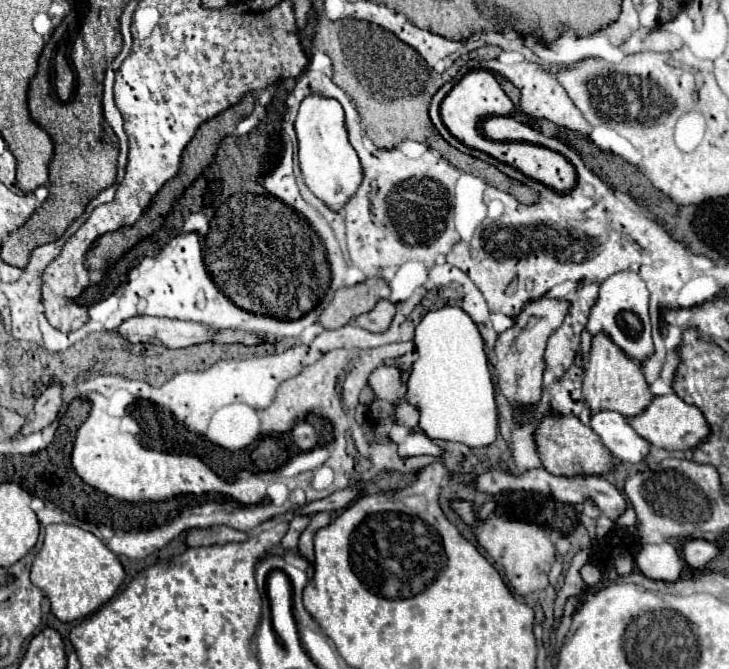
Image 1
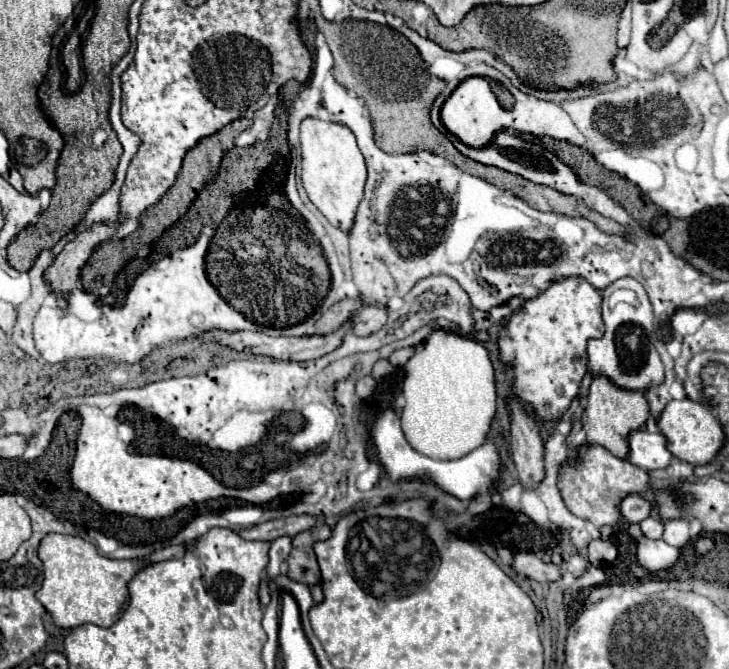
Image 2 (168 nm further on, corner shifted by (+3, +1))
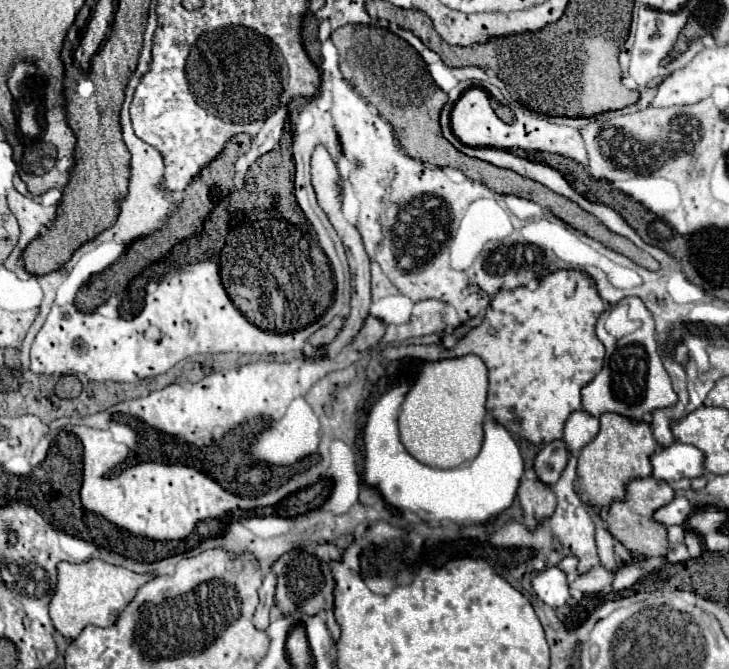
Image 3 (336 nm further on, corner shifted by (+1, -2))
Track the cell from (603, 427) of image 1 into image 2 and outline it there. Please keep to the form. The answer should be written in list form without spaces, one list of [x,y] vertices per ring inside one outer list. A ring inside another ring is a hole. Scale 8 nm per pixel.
[[[638,429],[630,435],[630,455],[628,461],[644,471],[666,469],[672,461],[668,451],[668,439],[662,433],[650,433],[648,429]]]

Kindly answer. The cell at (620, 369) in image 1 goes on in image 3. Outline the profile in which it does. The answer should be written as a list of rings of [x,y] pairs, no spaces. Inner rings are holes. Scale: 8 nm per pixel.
[[[606,412],[600,416],[600,432],[592,438],[578,456],[578,480],[576,492],[582,502],[598,504],[600,508],[608,508],[610,502],[624,498],[624,488],[632,478],[650,476],[650,454],[656,450],[656,440],[652,436],[652,428],[648,422],[626,420],[626,416],[614,416],[614,412]]]

